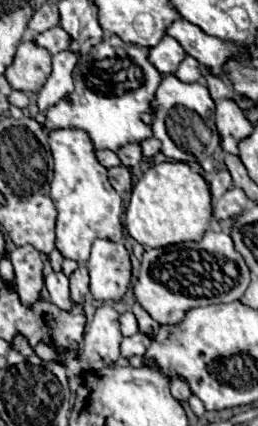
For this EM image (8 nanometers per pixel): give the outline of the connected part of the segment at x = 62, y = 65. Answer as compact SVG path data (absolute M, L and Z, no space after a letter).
M63 50L53 56L53 72L49 74L45 86L39 90L37 106L41 112L55 106L63 96L75 90L73 86L73 68L77 64L77 56L69 50Z

